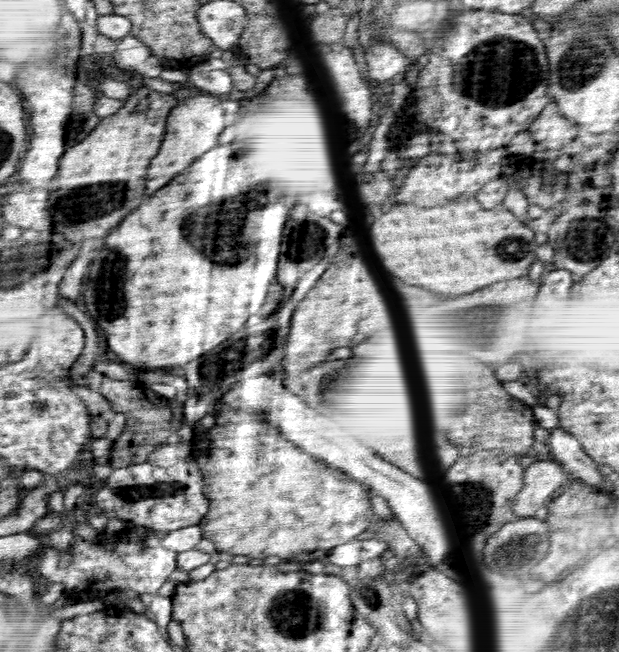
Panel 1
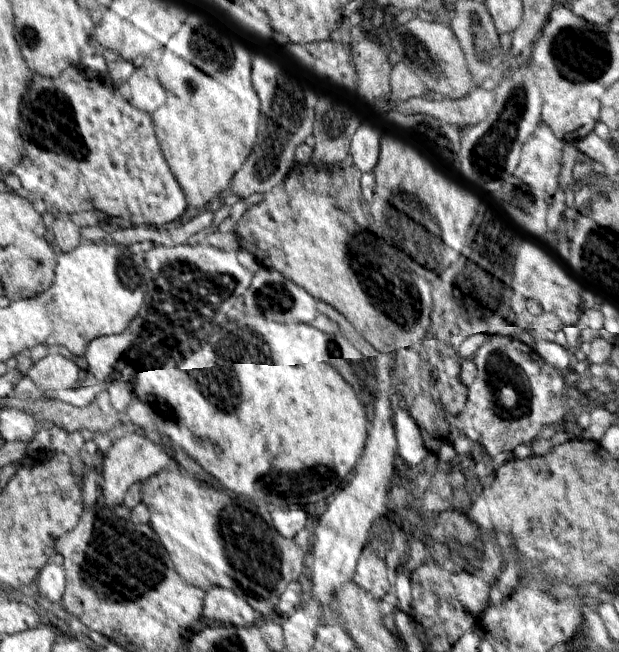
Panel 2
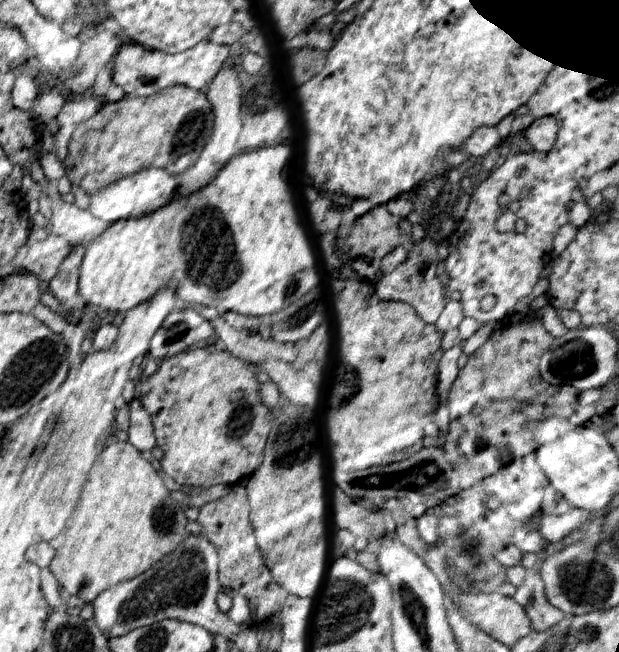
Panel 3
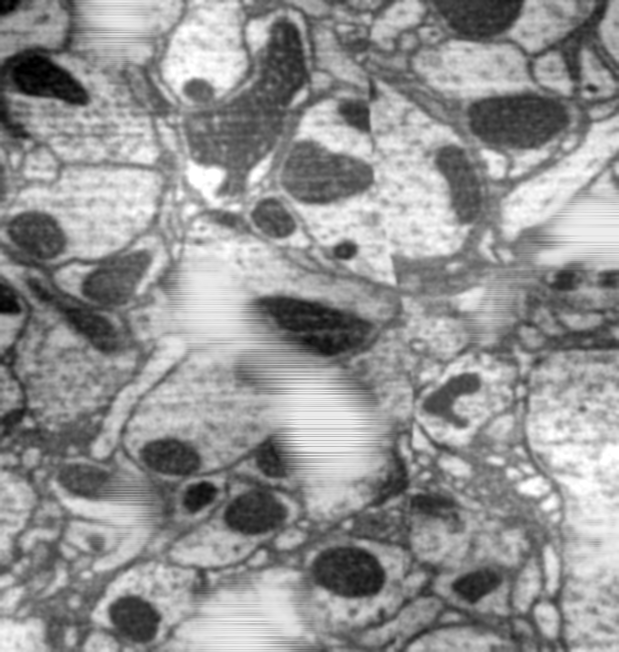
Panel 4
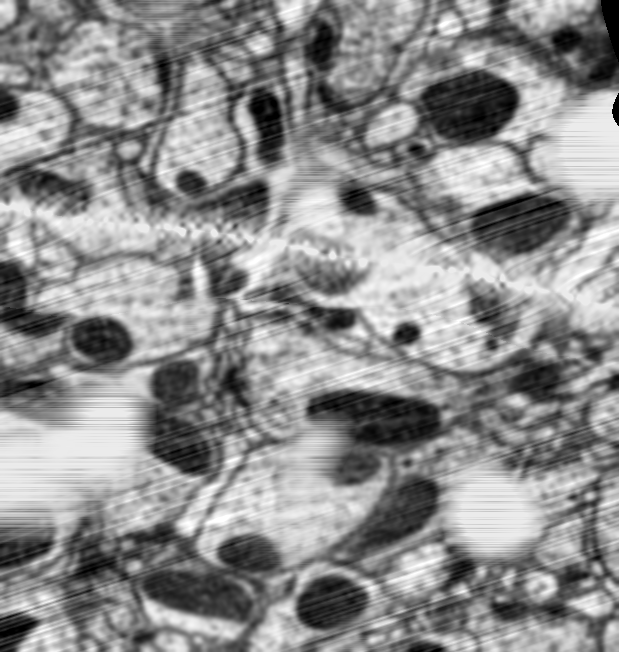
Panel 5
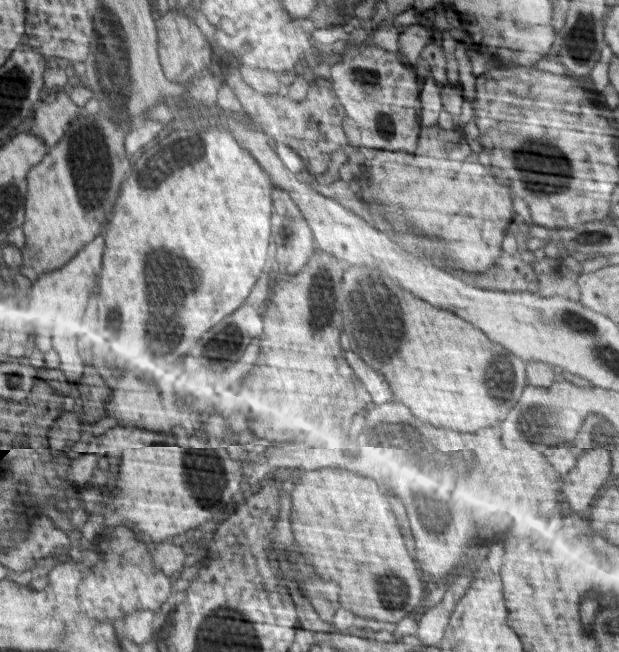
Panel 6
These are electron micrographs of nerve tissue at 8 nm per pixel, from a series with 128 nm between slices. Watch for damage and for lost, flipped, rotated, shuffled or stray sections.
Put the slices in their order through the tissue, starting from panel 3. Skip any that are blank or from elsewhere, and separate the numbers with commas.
3, 1, 6, 2, 4, 5

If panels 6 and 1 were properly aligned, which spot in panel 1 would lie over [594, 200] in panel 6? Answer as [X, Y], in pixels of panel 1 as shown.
[342, 641]

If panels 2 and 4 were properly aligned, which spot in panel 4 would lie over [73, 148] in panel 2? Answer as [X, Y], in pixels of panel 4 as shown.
[59, 81]

